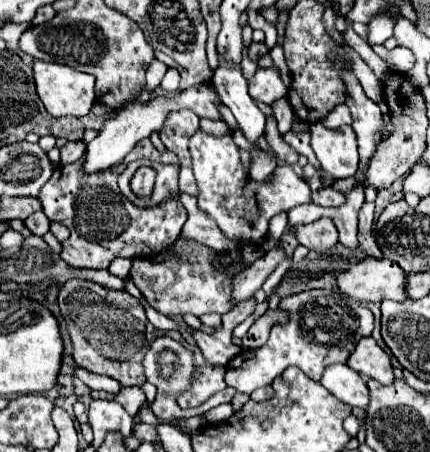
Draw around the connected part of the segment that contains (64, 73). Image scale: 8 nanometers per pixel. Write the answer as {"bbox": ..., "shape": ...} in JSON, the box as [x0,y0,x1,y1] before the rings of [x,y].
{"bbox":[33,61,95,117],"shape":[[[35,61],[33,65],[35,71],[35,87],[37,93],[45,105],[45,109],[53,117],[63,117],[63,115],[73,115],[73,117],[83,117],[89,113],[93,101],[95,101],[95,77],[89,73],[81,73],[77,69],[71,69],[67,65],[57,65],[57,63],[43,63]]]}

